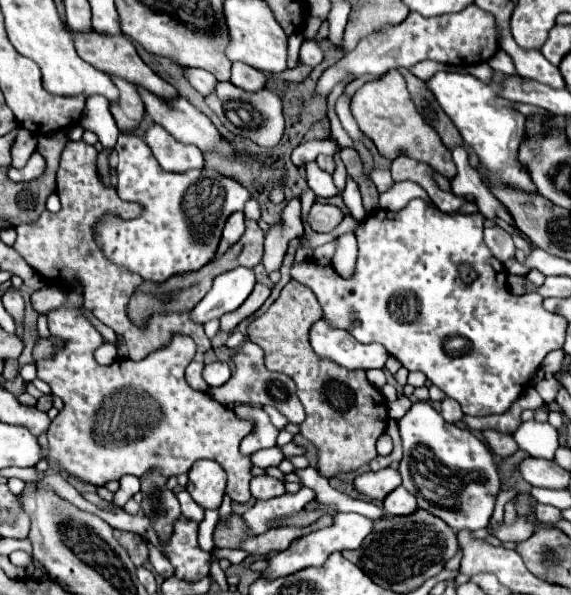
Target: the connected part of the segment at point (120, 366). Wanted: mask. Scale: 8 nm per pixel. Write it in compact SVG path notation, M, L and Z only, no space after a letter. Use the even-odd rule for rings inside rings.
M73 290L67 294L67 304L59 310L51 310L47 318L51 334L65 342L65 348L59 350L55 358L37 362L37 378L47 382L51 386L51 394L57 394L63 400L63 408L47 432L51 448L49 458L59 460L63 470L95 486L103 486L109 480L119 480L123 474L141 476L151 468L161 468L167 476L175 476L187 472L197 458L209 458L225 468L229 476L227 494L231 500L249 502L251 460L249 456L241 456L239 442L251 432L251 422L237 418L231 408L221 406L209 394L197 392L185 382L183 372L195 354L195 342L191 336L175 334L169 344L153 350L141 362L119 358L109 366L101 366L93 354L103 344L103 336L81 314L81 298L77 298Z

